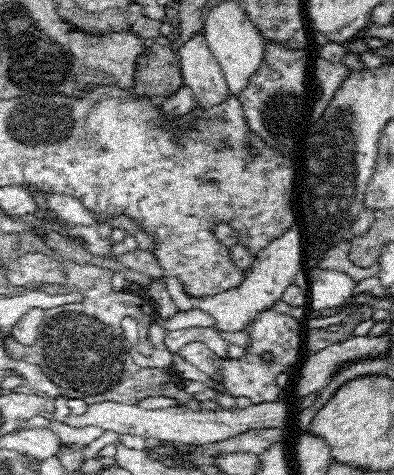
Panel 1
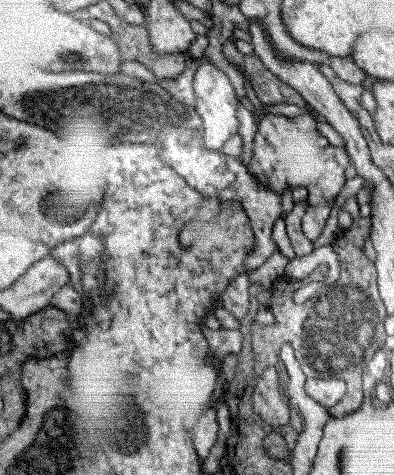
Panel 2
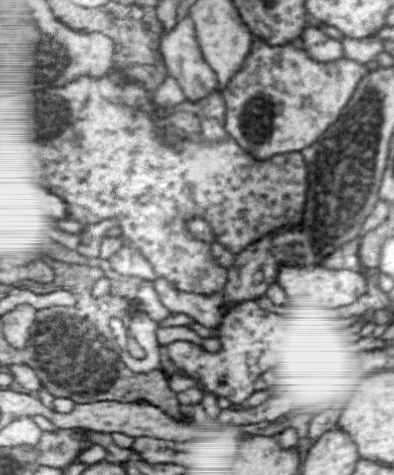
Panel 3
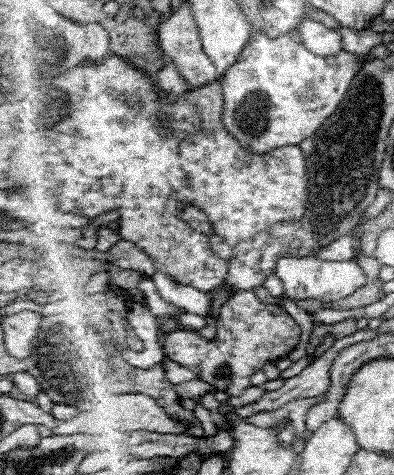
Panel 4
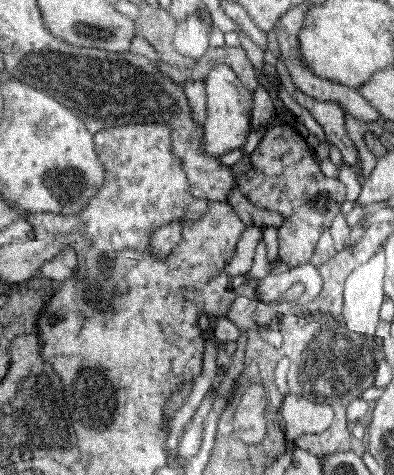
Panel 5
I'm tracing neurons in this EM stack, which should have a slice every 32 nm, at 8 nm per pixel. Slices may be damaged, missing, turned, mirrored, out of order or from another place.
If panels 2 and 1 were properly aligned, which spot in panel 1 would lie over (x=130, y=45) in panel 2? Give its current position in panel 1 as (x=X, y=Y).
(x=392, y=219)

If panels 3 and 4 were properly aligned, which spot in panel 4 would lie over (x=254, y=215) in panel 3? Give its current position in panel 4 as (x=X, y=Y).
(x=253, y=207)

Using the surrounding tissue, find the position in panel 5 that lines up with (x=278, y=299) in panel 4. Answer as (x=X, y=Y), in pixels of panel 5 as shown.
(x=247, y=151)

